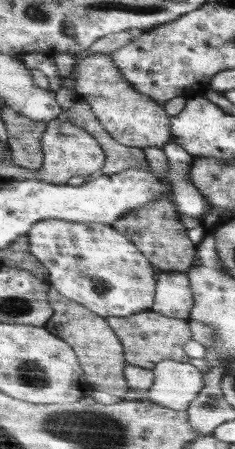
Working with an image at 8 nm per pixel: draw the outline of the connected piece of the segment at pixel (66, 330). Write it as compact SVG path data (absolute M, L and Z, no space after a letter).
M51 287L50 291L50 304L54 307L55 315L43 327L56 337L63 338L70 345L85 373L86 381L94 390L115 395L116 398L123 398L129 391L123 372L128 363L120 340L108 325L108 319L64 297L54 287Z

